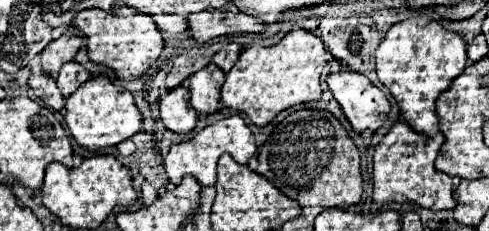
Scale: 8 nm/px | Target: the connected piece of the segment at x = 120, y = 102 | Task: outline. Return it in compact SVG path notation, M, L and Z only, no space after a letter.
M94 75L88 83L82 83L68 99L64 107L64 121L78 145L94 151L102 147L118 145L140 131L142 115L134 103L130 91L116 87L108 75Z

